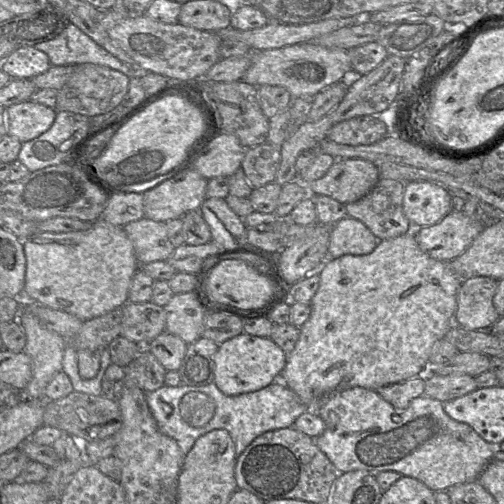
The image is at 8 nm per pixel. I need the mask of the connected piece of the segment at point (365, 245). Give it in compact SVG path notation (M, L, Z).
M346 216L331 227L328 257L366 255L371 253L378 243L379 239L363 222Z

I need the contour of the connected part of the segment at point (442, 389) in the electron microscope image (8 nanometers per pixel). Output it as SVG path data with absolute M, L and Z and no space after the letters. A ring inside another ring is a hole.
M428 373L424 395L445 403L477 388L475 377L468 374L438 375Z

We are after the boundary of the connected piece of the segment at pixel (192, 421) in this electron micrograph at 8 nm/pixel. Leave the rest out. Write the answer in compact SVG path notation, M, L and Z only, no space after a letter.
M190 391L181 398L179 413L188 425L202 427L214 416L215 403L202 392Z

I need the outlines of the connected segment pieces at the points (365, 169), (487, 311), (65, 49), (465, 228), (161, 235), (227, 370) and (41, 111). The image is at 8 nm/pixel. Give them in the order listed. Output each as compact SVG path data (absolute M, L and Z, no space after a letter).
M336 159L320 179L302 182L309 195L326 195L343 204L364 197L379 181L378 168L364 159Z
M486 276L462 280L454 324L469 330L489 330L500 318L493 304L498 282Z
M71 22L54 39L33 47L48 55L51 66L92 63L118 70L129 77L140 73L137 68L131 68L98 45Z
M450 212L438 223L414 228L419 247L432 258L450 262L460 256L486 225L463 213Z
M141 218L123 227L133 244L140 265L156 261L166 261L175 247L168 238L165 222Z
M241 333L219 344L214 355L214 383L228 396L260 390L280 378L286 353L269 337Z
M27 100L6 108L7 134L24 143L46 132L54 123L56 110Z

